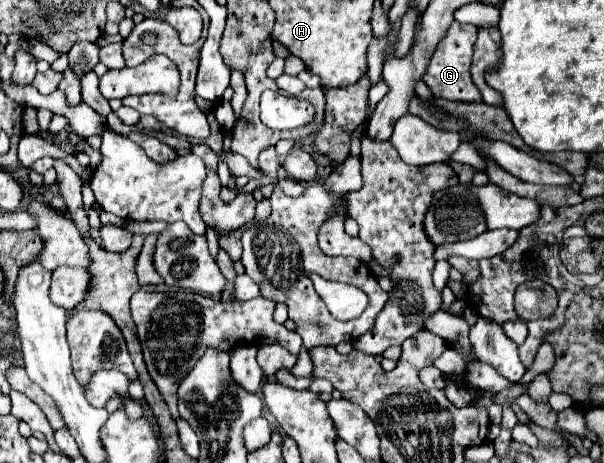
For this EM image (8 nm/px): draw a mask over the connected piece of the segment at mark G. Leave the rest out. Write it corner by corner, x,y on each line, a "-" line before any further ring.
452,22
450,28
446,30
444,38
438,42
430,64
426,68
426,74
422,76
422,80
430,86
430,92
436,98
446,98
446,100
460,100
460,102
478,102
482,100
480,90
474,86
472,78
470,78
470,58
472,58
472,48
476,42
476,34
478,28
472,24
460,24
460,22

